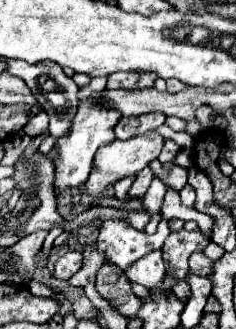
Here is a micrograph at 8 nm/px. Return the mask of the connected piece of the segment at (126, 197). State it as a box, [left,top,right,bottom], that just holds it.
[114,176,134,202]

